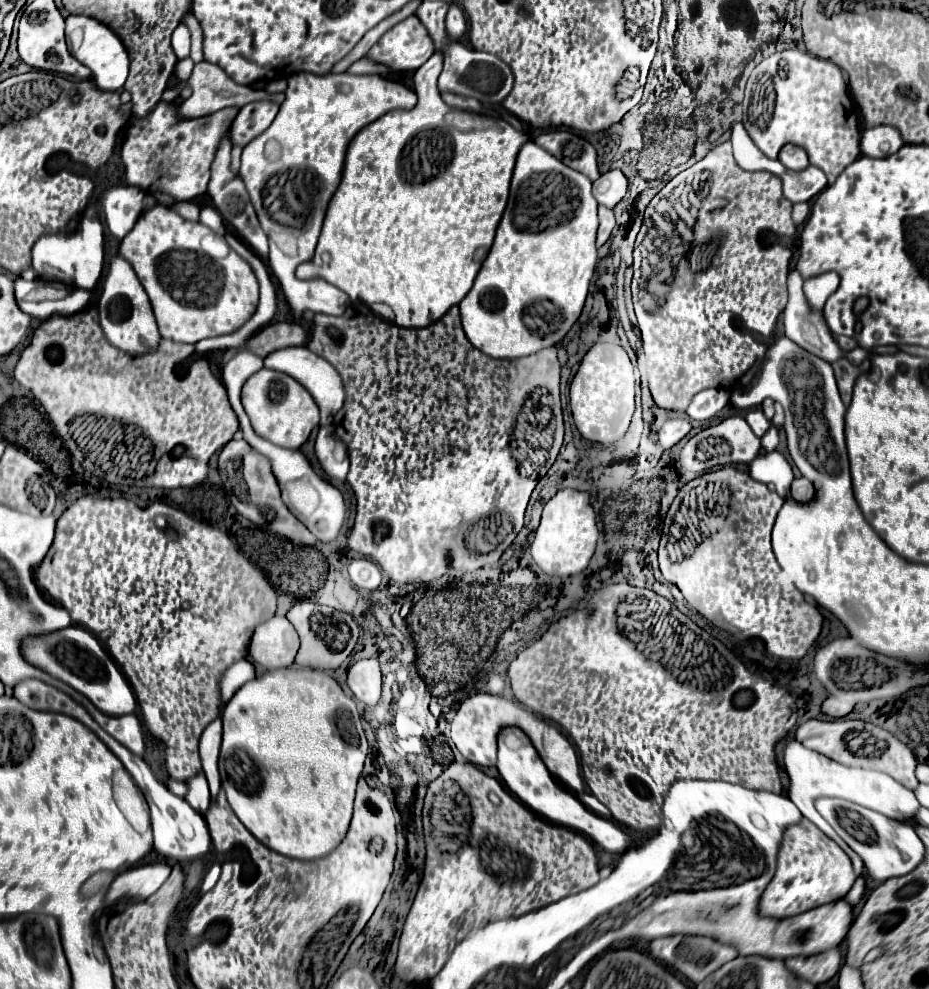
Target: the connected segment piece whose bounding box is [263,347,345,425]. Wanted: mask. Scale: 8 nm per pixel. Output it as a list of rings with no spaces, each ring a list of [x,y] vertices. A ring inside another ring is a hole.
[[[283,347],[279,351],[273,351],[273,355],[267,355],[263,359],[267,369],[275,369],[275,371],[283,371],[291,377],[295,377],[315,399],[315,403],[321,409],[321,425],[327,425],[333,421],[335,413],[341,409],[345,393],[343,393],[343,383],[339,373],[335,371],[335,367],[331,363],[327,363],[323,357],[315,355],[313,351],[309,351],[307,347]]]

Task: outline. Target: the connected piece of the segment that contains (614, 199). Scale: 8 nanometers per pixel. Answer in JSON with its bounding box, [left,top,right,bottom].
[593,169,627,207]

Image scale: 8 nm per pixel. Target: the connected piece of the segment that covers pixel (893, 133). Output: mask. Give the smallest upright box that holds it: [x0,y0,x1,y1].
[861,125,903,157]

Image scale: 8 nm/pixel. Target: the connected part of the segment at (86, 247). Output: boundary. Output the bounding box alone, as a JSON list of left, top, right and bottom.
[23,219,103,289]

